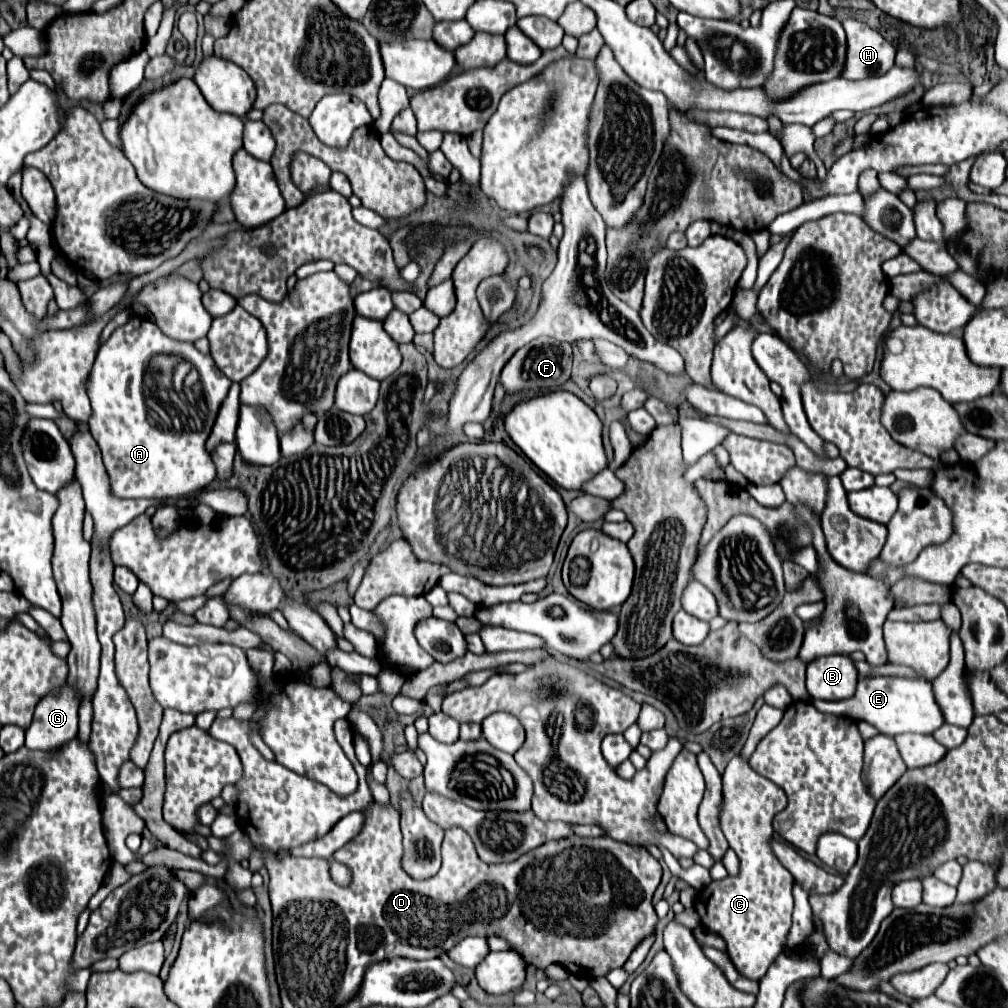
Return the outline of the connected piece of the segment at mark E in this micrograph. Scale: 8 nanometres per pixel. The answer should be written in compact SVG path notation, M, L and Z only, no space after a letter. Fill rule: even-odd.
M868 676L858 680L856 694L848 700L826 702L826 700L812 700L812 704L824 714L846 716L852 720L864 720L872 724L880 734L896 736L904 732L916 734L932 734L944 724L944 716L934 700L932 684L928 680L914 680L914 678L886 678L886 676Z

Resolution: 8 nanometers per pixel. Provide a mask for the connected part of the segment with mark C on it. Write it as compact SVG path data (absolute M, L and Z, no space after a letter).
M740 756L728 762L722 780L720 828L730 848L740 858L740 872L738 876L726 876L724 880L710 882L702 888L694 908L700 914L702 924L726 940L728 956L738 972L758 981L782 952L792 924L794 878L770 848L772 818L786 808L786 794L768 778L752 772L748 762L742 762Z

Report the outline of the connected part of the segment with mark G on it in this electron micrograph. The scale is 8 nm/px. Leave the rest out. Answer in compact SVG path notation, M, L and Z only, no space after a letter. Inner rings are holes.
M66 684L60 694L44 698L34 712L34 720L26 730L26 744L32 750L60 750L62 742L70 742L78 732L78 694Z

